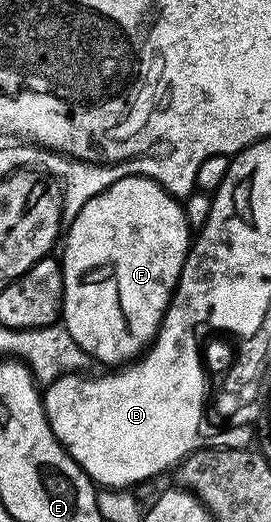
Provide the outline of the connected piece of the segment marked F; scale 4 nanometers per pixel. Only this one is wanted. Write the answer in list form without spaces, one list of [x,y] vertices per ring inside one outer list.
[[[128,175],[122,176],[122,181],[117,181],[105,194],[94,196],[93,200],[84,205],[81,212],[76,217],[72,218],[71,227],[67,235],[72,237],[73,245],[64,242],[63,249],[73,249],[73,253],[77,253],[77,257],[85,257],[85,261],[89,261],[89,257],[97,257],[97,253],[105,253],[105,261],[109,261],[109,257],[113,257],[113,253],[121,253],[121,321],[117,321],[117,317],[101,317],[101,321],[89,321],[89,325],[85,325],[85,321],[81,321],[81,317],[63,317],[63,325],[65,328],[73,325],[73,330],[70,331],[75,339],[75,343],[81,345],[94,362],[102,361],[105,365],[121,365],[133,363],[138,360],[157,340],[157,331],[161,324],[165,321],[165,314],[168,313],[170,305],[173,304],[173,295],[177,292],[177,284],[181,281],[181,273],[185,270],[185,261],[189,258],[191,252],[191,230],[187,223],[187,215],[185,214],[185,206],[176,197],[172,197],[168,189],[163,188],[159,183],[155,183],[146,177],[131,177]]]

